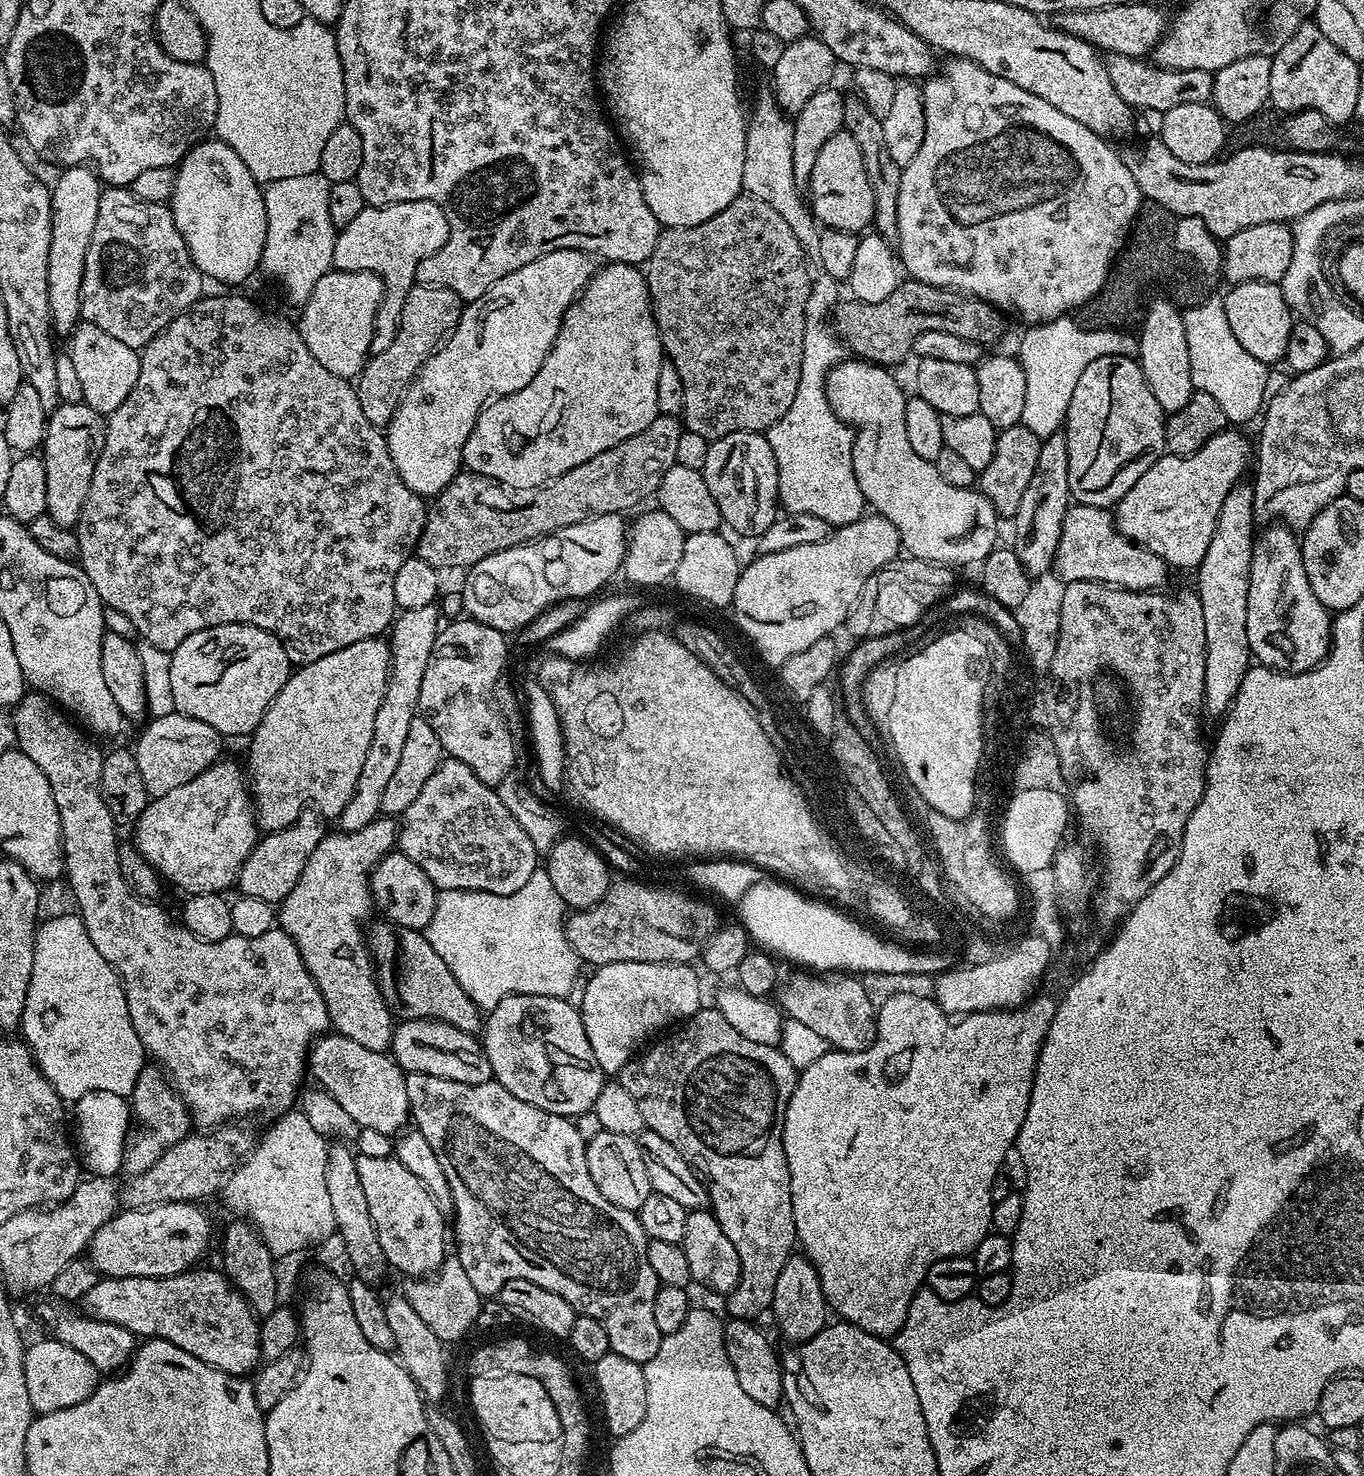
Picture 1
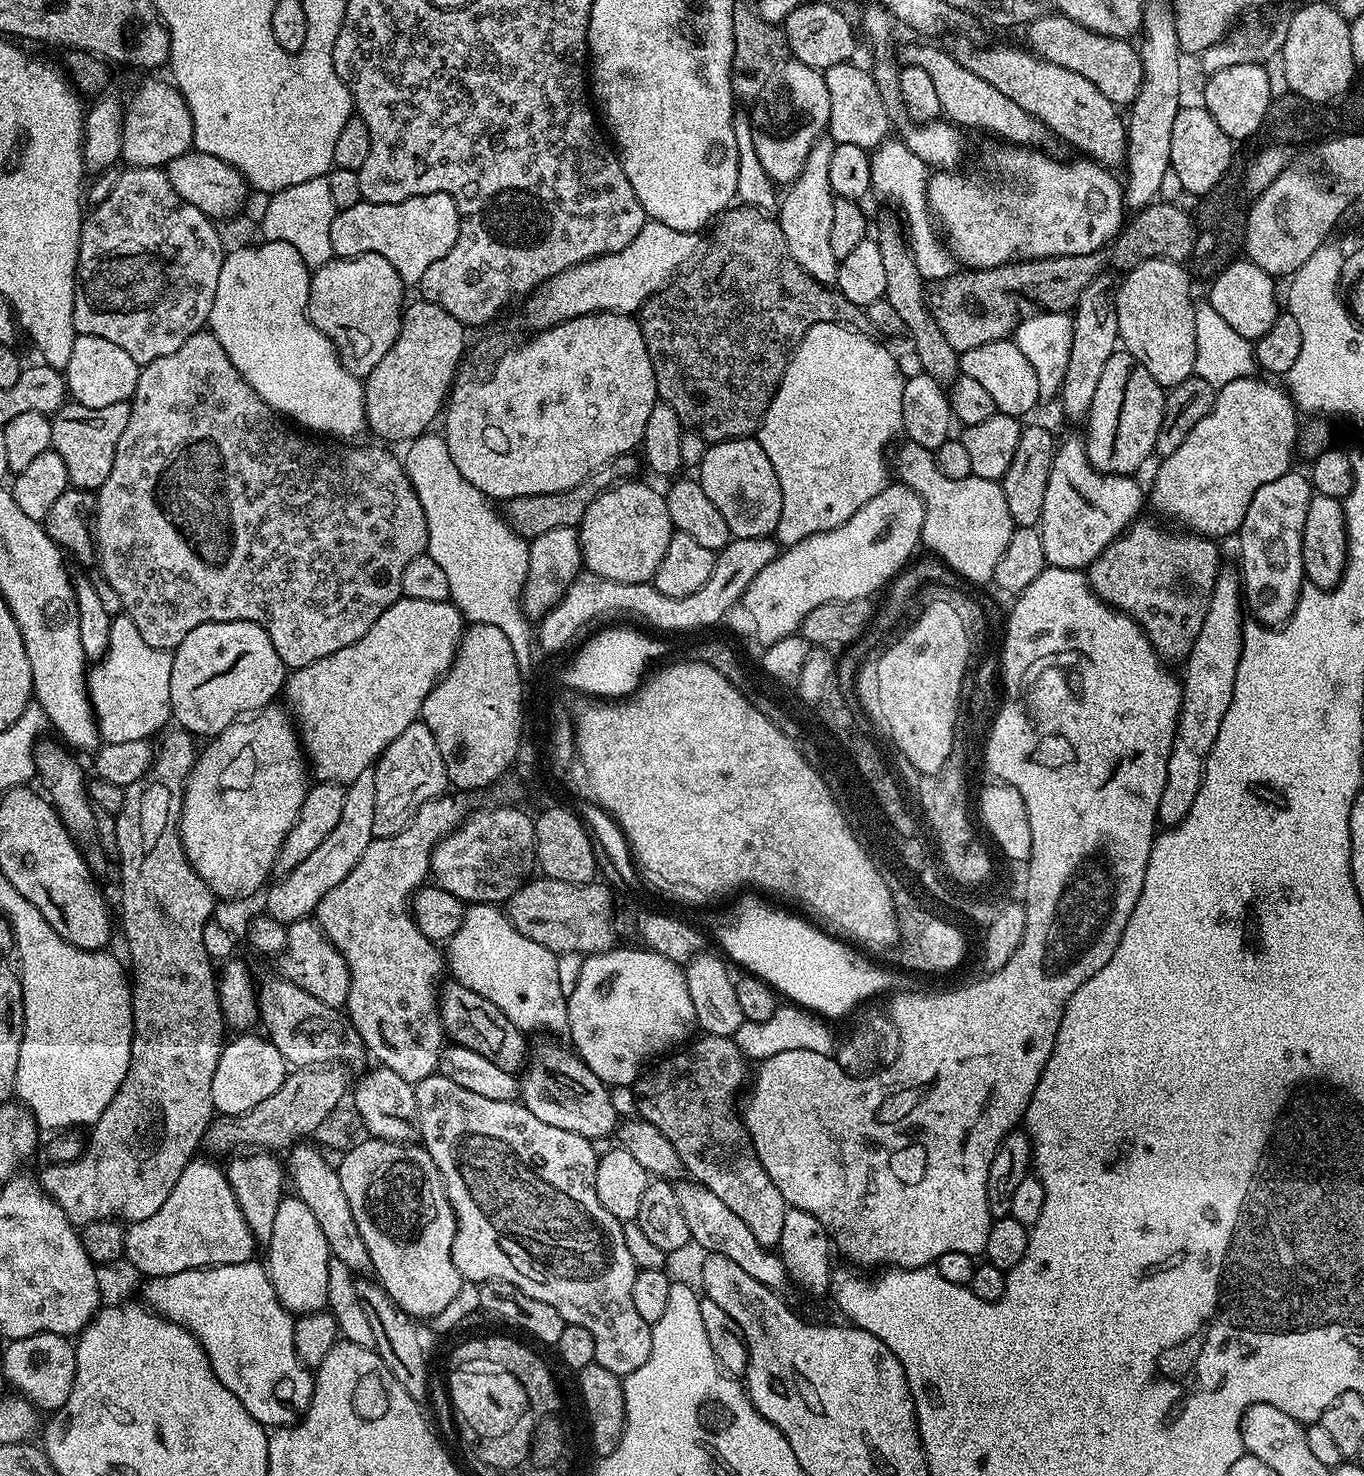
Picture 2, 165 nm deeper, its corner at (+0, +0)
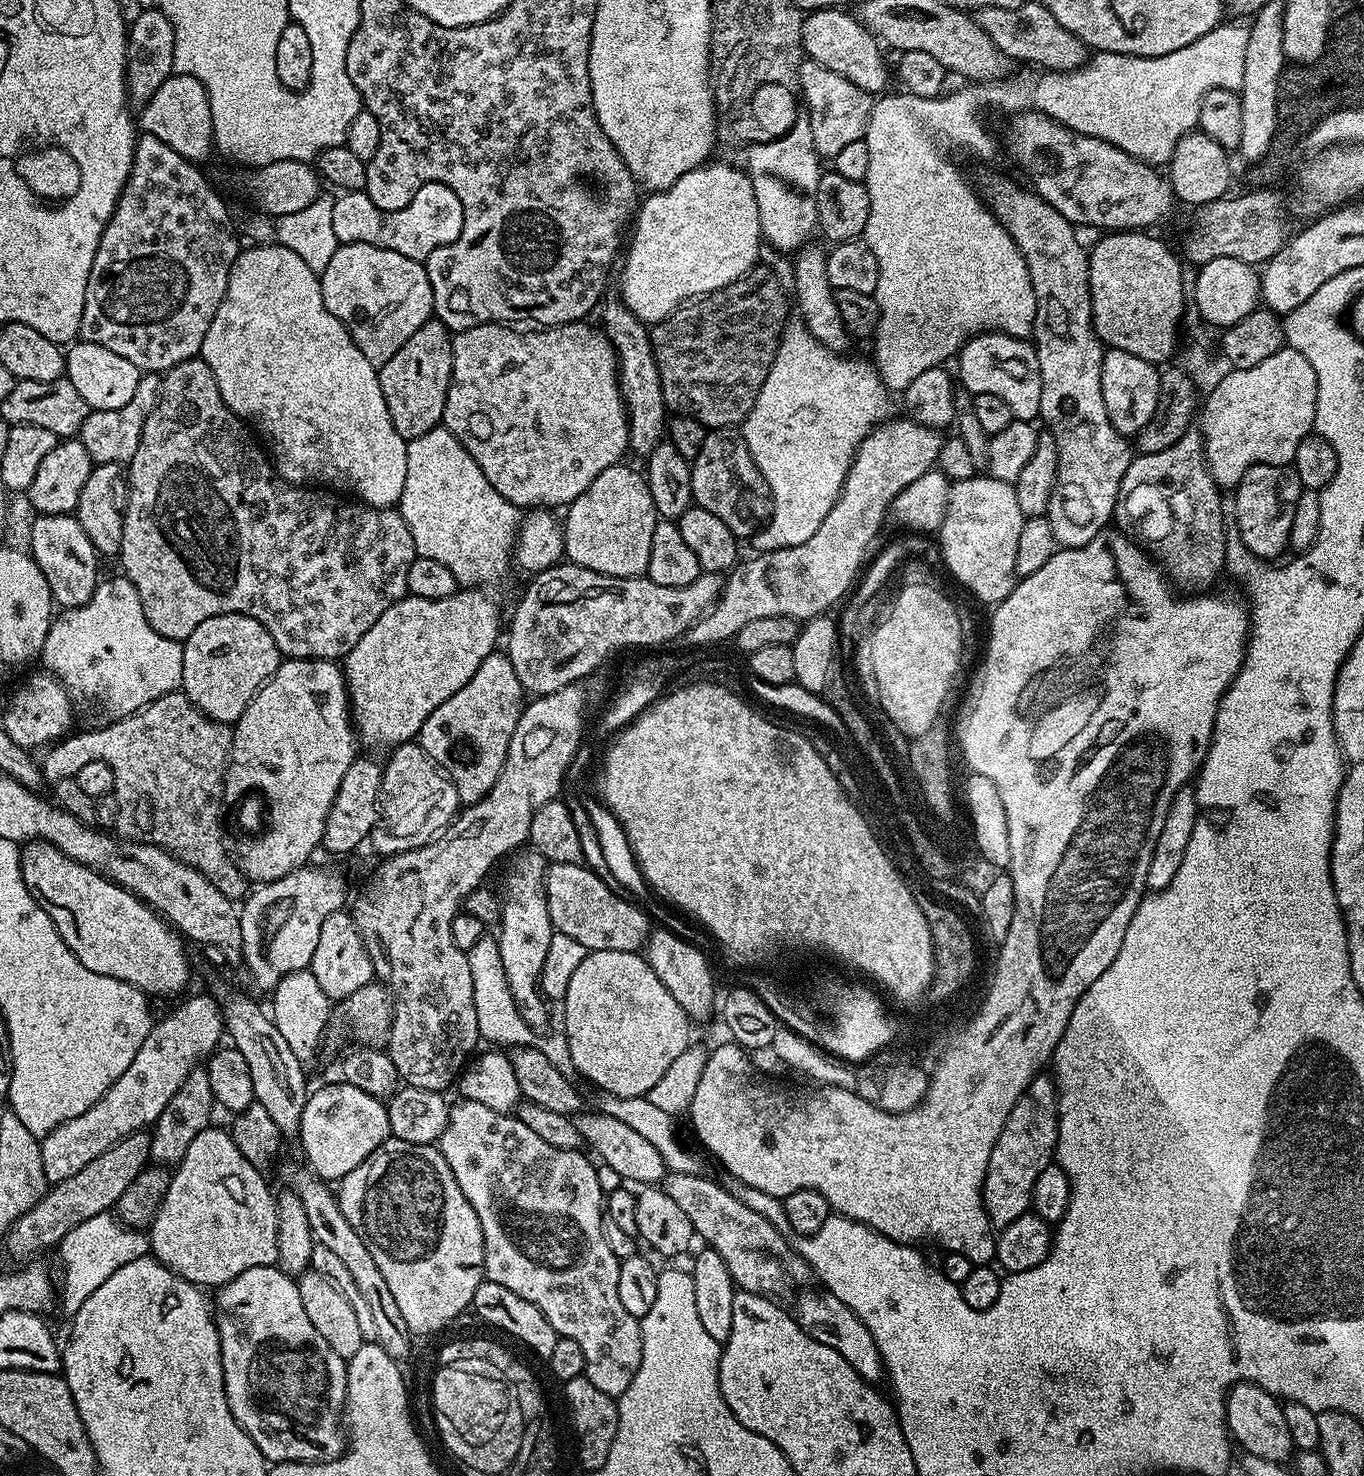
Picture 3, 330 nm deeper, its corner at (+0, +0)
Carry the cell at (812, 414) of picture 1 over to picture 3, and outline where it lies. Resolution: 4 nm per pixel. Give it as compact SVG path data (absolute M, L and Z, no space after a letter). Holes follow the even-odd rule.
M789 315L780 334L780 345L770 366L770 374L766 374L766 382L762 382L762 390L758 390L758 398L742 425L746 446L772 496L772 515L750 540L757 553L802 546L802 542L822 526L822 518L830 514L834 502L840 497L858 446L876 425L889 419L891 399L893 397L882 382L875 363L855 360L852 354L832 352L810 334L799 315Z

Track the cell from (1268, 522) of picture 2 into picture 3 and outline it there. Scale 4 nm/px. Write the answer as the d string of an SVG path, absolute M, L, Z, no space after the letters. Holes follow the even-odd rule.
M1255 464L1240 479L1234 489L1237 502L1237 524L1242 545L1253 556L1269 558L1280 556L1290 544L1290 530L1294 522L1294 510L1302 489L1295 468Z

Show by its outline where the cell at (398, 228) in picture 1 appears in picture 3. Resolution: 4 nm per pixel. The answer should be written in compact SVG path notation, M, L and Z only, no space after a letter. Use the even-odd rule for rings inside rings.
M445 184L422 186L410 203L391 210L374 206L363 190L337 195L334 202L334 234L340 244L378 246L421 262L434 254L434 250L453 244L462 234L463 221L462 202Z

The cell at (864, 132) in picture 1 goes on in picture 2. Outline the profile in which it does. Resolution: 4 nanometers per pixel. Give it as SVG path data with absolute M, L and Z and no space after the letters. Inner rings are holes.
M884 220L874 228L874 239L878 250L882 250L882 263L886 269L884 299L890 302L890 306L894 306L898 318L902 318L904 332L912 335L911 351L918 358L923 375L948 386L961 375L960 353L954 350L954 346L950 346L950 342L946 342L946 334L942 334L938 322L928 308L926 281L914 262L912 249L902 231L901 221L896 220Z

